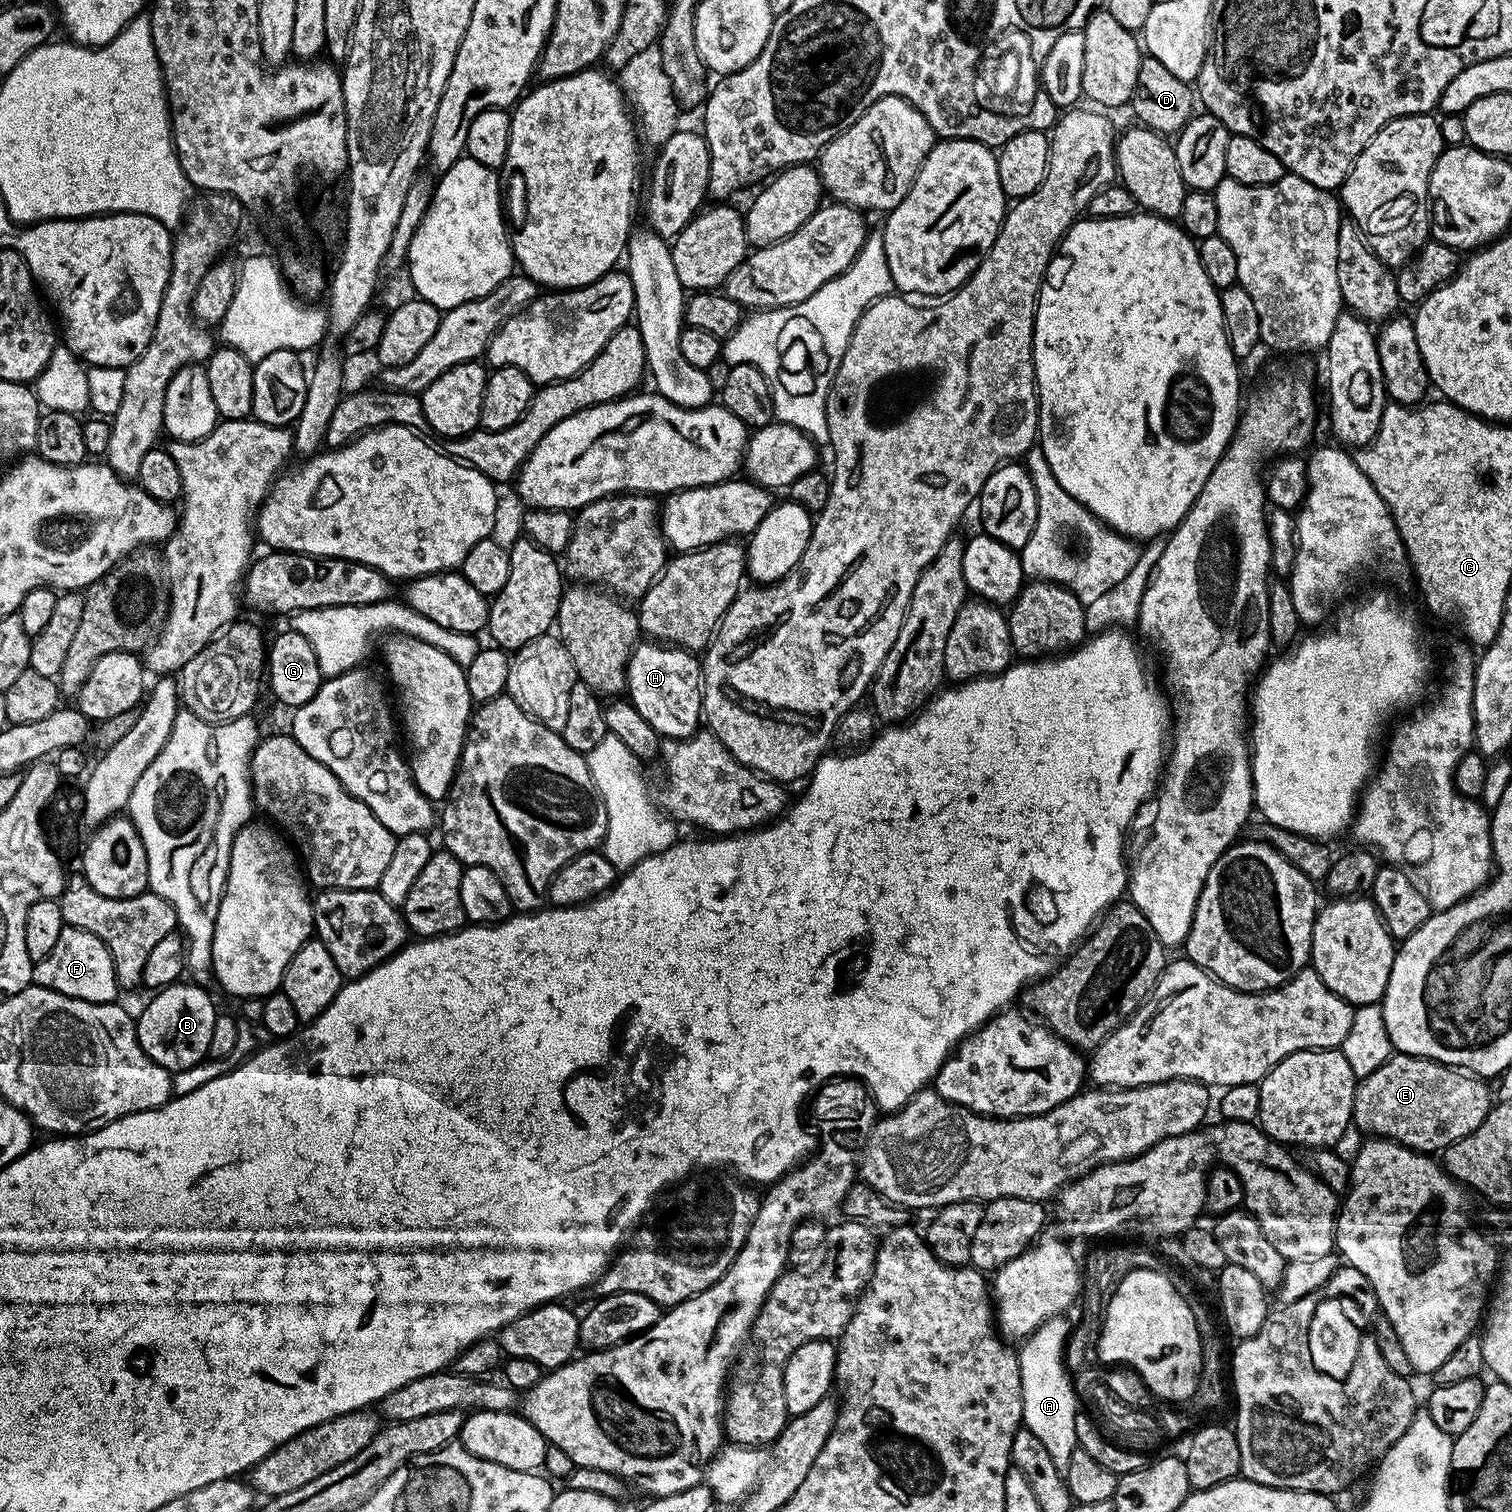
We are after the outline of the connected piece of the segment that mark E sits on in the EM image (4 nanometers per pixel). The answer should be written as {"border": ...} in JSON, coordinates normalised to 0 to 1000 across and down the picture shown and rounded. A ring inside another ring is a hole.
{"border":[[[924,696],[920,698],[907,710],[899,714],[894,729],[895,744],[905,749],[902,750],[923,754],[924,757],[937,762],[950,763],[955,761],[964,753],[974,749],[982,741],[987,729],[983,717],[985,716],[982,714],[975,712],[960,704],[953,704],[952,702]]]}

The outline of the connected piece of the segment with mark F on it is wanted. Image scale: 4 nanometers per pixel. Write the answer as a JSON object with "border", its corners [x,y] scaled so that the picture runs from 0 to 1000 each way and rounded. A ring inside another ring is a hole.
{"border":[[[42,613],[38,624],[30,635],[23,636],[21,641],[23,653],[32,653],[38,657],[63,664],[73,664],[77,661],[78,654],[75,644],[75,634],[67,620],[62,620],[60,615]]]}

